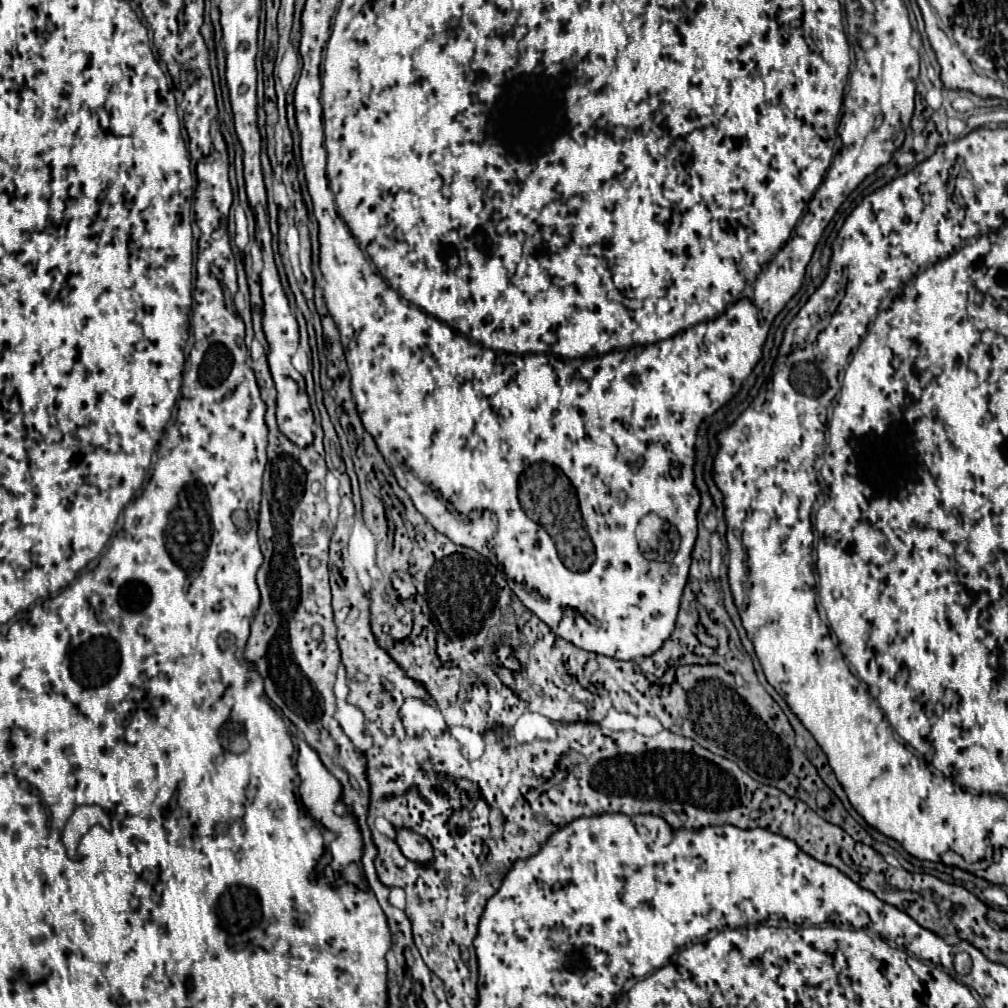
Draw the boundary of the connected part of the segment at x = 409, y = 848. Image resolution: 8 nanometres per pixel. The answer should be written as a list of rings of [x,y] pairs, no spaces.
[[[398,828],[396,830],[396,844],[400,846],[402,854],[408,860],[412,860],[412,862],[424,864],[424,862],[432,860],[432,846],[430,846],[430,842],[424,836],[416,834],[414,830]]]

